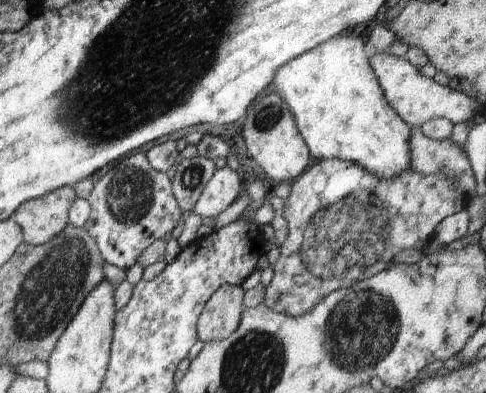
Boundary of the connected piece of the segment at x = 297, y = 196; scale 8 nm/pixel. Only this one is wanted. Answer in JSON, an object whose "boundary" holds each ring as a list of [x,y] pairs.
{"boundary":[[[339,159],[320,160],[297,176],[290,185],[291,192],[283,202],[282,213],[287,220],[288,234],[280,244],[279,259],[272,266],[274,276],[266,286],[264,304],[273,312],[287,314],[294,320],[313,310],[332,292],[353,286],[355,282],[371,278],[389,268],[401,250],[425,248],[441,220],[465,209],[469,201],[465,192],[457,186],[455,172],[451,170],[425,175],[410,168],[401,174],[393,174],[389,180],[383,180],[357,162]]]}

